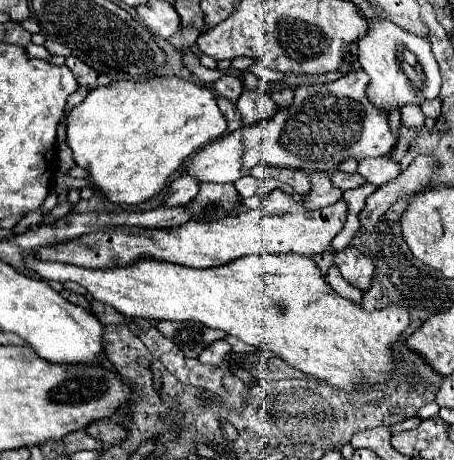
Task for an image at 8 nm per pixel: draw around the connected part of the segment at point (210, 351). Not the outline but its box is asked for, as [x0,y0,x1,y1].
[199,339,231,365]

